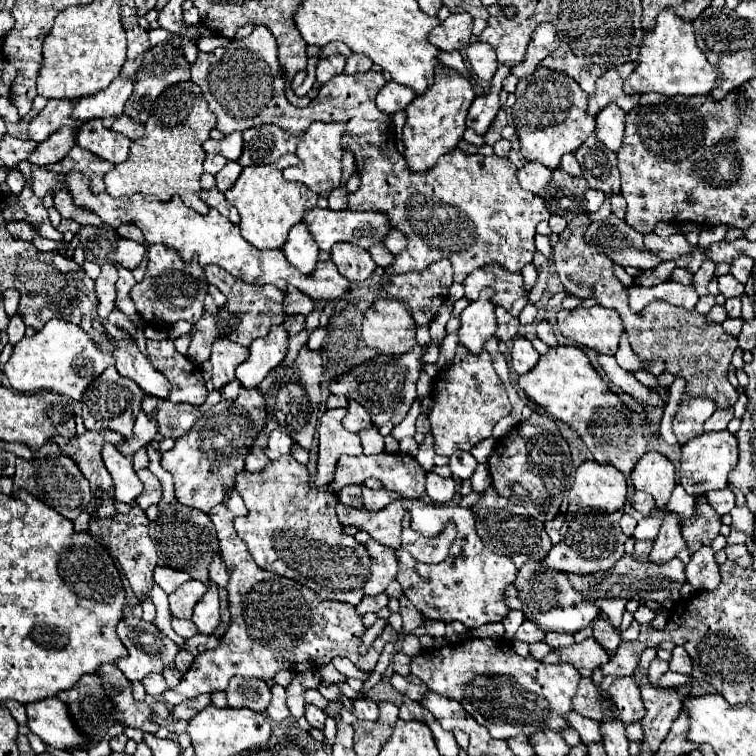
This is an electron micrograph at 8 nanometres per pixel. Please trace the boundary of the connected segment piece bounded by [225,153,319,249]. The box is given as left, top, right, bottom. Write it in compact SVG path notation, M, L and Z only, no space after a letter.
M291 153L291 155L283 155L281 159L269 165L243 167L235 185L225 193L227 201L241 215L241 223L239 223L241 235L257 249L283 247L289 229L303 219L303 213L307 213L307 209L313 209L317 205L317 197L319 197L317 193L311 193L311 189L307 189L305 185L287 181L283 177L283 169L297 163L299 163L299 157Z

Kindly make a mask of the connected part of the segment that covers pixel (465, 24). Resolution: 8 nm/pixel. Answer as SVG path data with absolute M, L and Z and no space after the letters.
M467 13L449 15L439 27L431 31L429 41L441 51L463 49L471 41L471 27L473 27L473 21Z

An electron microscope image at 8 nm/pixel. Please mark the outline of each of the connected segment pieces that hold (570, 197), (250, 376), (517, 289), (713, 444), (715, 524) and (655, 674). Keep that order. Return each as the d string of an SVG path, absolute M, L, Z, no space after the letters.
M561 169L553 171L553 179L547 189L539 195L547 209L555 215L565 217L571 221L579 213L587 213L585 207L585 191L589 189L585 177L571 177Z
M283 325L271 327L271 333L267 337L259 337L249 347L249 359L237 367L237 379L243 387L251 389L257 387L267 373L277 367L287 351L287 333Z
M499 265L477 269L467 277L467 281L463 281L463 287L465 287L465 297L469 297L471 301L479 297L479 291L483 287L495 289L493 303L505 307L513 317L519 317L521 309L527 305L527 293L523 289L521 273L509 273Z
M713 431L703 433L683 445L683 457L681 457L681 469L679 469L679 485L689 495L707 493L713 489L727 487L727 475L735 469L739 457L739 447L735 435L729 431Z
M699 495L695 501L695 515L681 519L681 533L685 539L687 551L697 551L703 545L711 545L711 541L719 535L721 517L709 505L705 495Z
M661 659L651 661L651 667L649 667L649 681L657 683L667 671L669 671L669 663L667 663L667 661L661 661Z

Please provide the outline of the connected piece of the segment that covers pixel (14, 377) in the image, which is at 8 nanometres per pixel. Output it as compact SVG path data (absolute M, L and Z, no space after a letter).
M51 319L33 337L23 337L13 347L11 359L3 365L3 373L9 379L9 385L19 393L33 393L47 389L77 401L83 397L89 383L95 377L99 377L109 365L115 365L113 355L101 353L85 331L81 331L73 323Z

